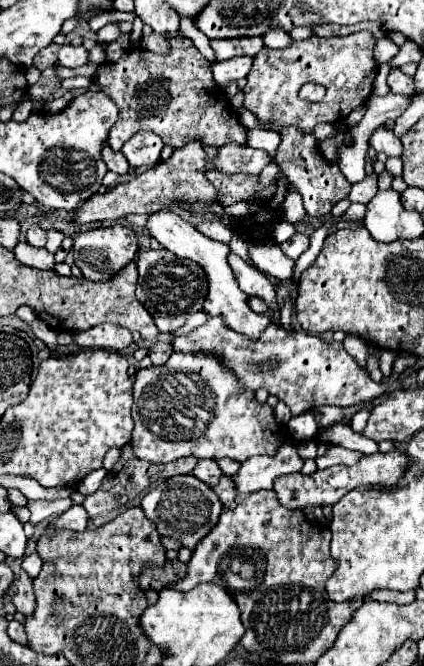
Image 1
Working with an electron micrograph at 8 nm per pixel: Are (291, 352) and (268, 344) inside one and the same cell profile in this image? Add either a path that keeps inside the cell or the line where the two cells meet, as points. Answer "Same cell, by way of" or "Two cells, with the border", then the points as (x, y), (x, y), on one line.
Same cell, by way of (280, 349)

